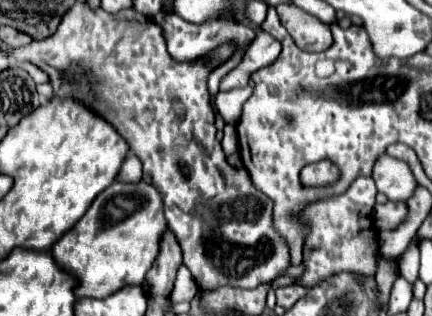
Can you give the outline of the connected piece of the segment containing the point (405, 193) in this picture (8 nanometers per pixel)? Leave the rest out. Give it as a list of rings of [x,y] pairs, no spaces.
[[[382,154],[374,162],[372,178],[378,192],[386,194],[390,200],[408,200],[416,188],[416,180],[406,162]]]

